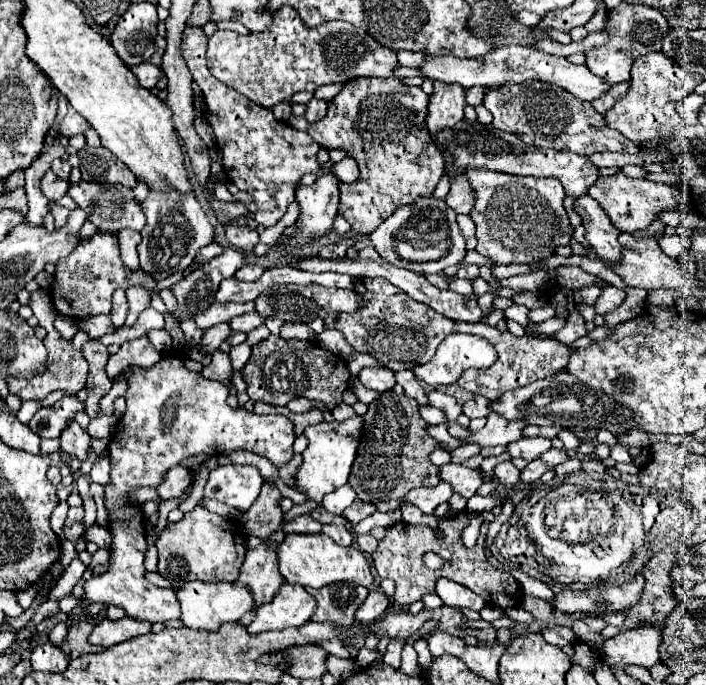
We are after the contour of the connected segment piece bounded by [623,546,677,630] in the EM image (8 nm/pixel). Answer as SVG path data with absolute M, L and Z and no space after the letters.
M665 546L661 552L657 552L647 566L643 568L643 576L647 580L645 590L641 594L641 600L637 606L627 610L627 620L623 624L623 630L635 628L637 624L653 624L663 626L663 620L673 612L677 600L673 600L673 580L669 576L669 570L677 564L677 550L673 546Z

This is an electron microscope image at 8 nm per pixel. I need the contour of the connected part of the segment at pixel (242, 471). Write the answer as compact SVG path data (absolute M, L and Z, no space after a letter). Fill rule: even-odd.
M219 466L209 472L205 498L215 498L241 512L249 510L263 486L263 476L253 466Z

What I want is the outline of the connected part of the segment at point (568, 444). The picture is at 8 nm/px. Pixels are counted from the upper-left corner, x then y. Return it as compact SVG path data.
M562 429L558 433L557 437L563 442L564 448L567 451L575 451L580 445L580 439L572 432L566 429Z

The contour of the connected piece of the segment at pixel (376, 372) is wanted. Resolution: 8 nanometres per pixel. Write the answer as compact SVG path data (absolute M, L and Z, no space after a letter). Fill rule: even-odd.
M363 368L357 378L365 388L377 392L387 392L397 384L395 374L389 368Z

